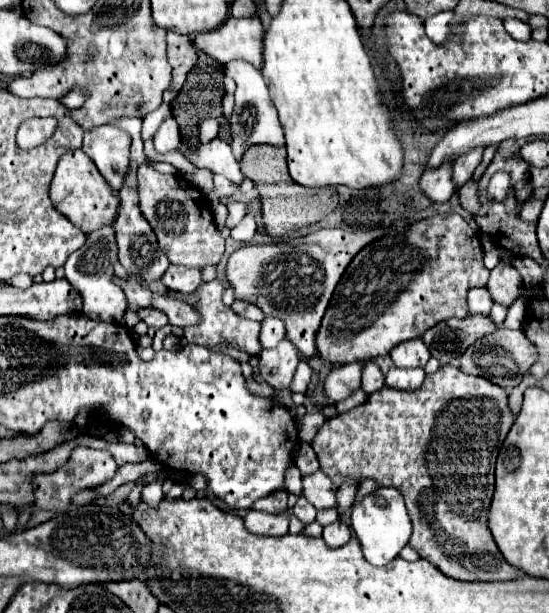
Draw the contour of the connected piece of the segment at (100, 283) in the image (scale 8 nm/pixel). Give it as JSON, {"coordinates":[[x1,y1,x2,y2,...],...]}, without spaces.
{"coordinates":[[113,225,101,227,95,233,87,235,87,241,81,249,77,249,67,263,63,265,67,281,81,291,83,295,83,315,87,315,93,321,109,321,119,323,123,319,123,313,127,309,125,293,111,281,113,275,113,263,117,261,117,247,115,247,115,231]]}

